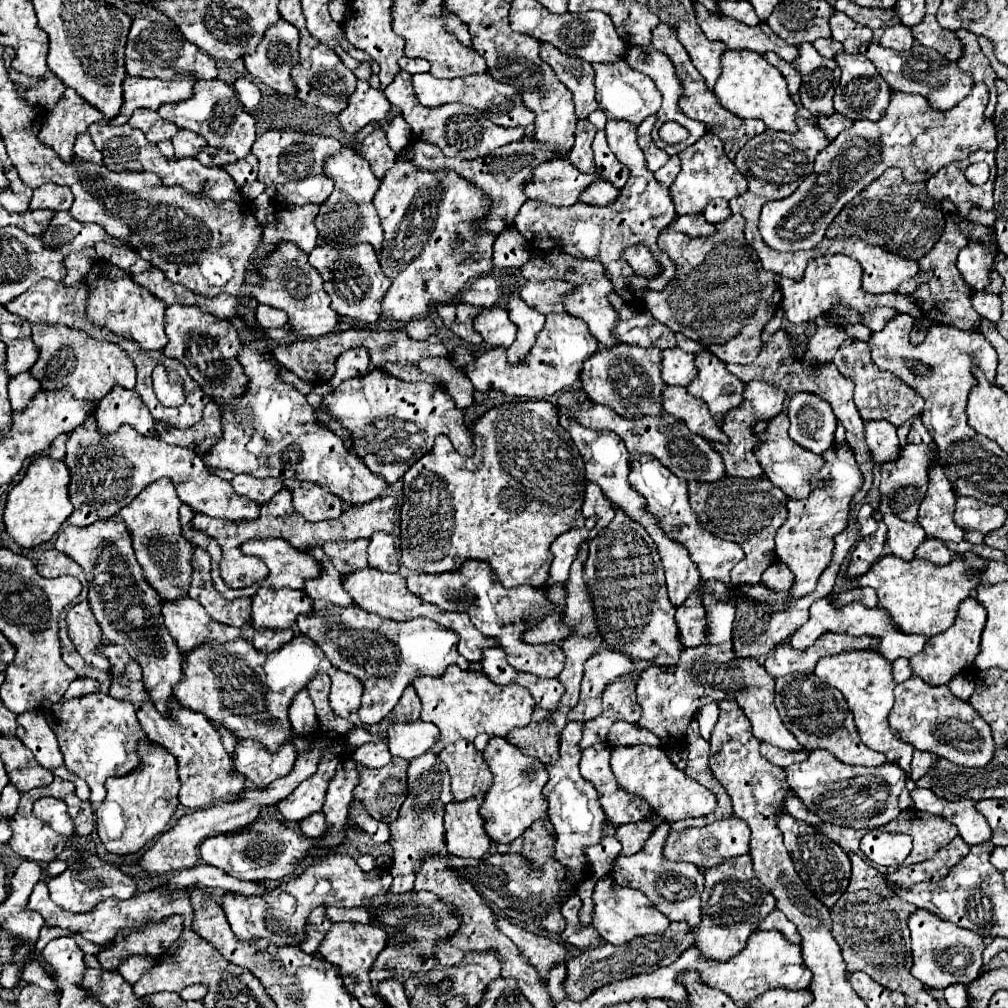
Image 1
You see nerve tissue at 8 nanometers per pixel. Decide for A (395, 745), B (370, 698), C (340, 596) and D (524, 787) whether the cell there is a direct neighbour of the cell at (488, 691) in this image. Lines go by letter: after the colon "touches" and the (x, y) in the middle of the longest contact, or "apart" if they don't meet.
A: touches (437, 730)
B: touches (439, 675)
C: apart
D: touches (499, 735)

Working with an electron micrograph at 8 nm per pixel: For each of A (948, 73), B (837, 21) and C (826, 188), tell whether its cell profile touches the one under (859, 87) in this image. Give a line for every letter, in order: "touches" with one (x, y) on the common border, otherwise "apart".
A: touches (876, 70)
B: touches (850, 53)
C: touches (880, 116)

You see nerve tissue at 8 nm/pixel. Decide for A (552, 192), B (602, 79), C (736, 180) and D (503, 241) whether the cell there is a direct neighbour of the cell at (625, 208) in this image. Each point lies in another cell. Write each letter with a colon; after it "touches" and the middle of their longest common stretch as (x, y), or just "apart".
A: touches (552, 205)
B: touches (624, 120)
C: touches (672, 201)
D: touches (522, 236)

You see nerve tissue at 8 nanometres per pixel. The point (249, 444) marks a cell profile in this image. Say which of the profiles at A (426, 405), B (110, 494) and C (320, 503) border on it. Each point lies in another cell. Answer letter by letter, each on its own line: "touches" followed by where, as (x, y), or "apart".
A: touches (366, 464)
B: touches (203, 461)
C: touches (320, 487)

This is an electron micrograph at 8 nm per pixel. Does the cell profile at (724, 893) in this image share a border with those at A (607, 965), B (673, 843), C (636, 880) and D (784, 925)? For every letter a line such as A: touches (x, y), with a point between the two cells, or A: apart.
A: touches (693, 936)
B: touches (724, 860)
C: touches (699, 902)
D: touches (765, 917)

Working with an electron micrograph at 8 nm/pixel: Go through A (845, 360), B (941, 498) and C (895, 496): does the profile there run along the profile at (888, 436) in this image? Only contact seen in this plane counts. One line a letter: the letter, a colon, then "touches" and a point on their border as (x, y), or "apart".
A: touches (880, 420)
B: apart
C: touches (893, 459)

